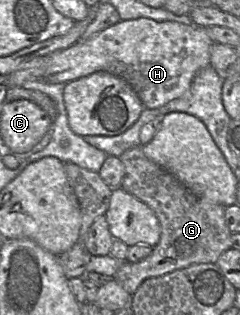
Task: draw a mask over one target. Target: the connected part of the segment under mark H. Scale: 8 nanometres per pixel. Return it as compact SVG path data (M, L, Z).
M150 18L121 20L87 41L51 53L46 57L46 70L42 79L50 84L68 83L95 72L108 72L123 78L130 84L147 109L159 108L181 97L190 87L195 75L210 65L210 49L213 41L207 27L187 25L176 21L158 22Z

